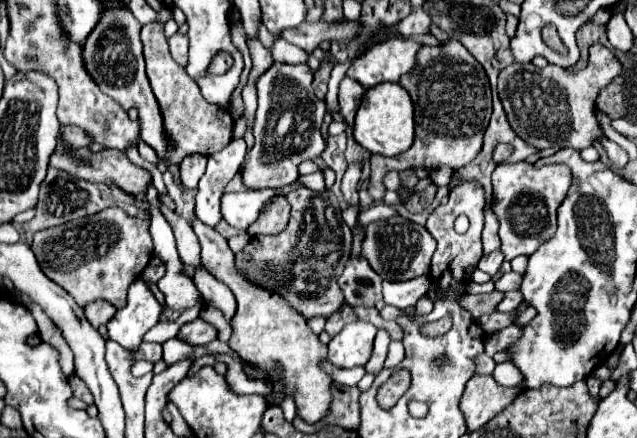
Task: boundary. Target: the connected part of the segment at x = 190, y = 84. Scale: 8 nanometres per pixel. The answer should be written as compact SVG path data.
M145 24L141 28L141 42L143 42L143 52L145 52L145 62L147 62L147 76L153 88L153 94L161 106L163 112L163 124L167 128L167 134L171 136L172 150L163 160L164 164L180 164L187 155L198 153L210 156L219 150L223 150L231 140L233 140L233 116L227 112L223 106L209 104L197 82L187 76L185 68L175 64L171 58L167 40L163 36L163 24Z

